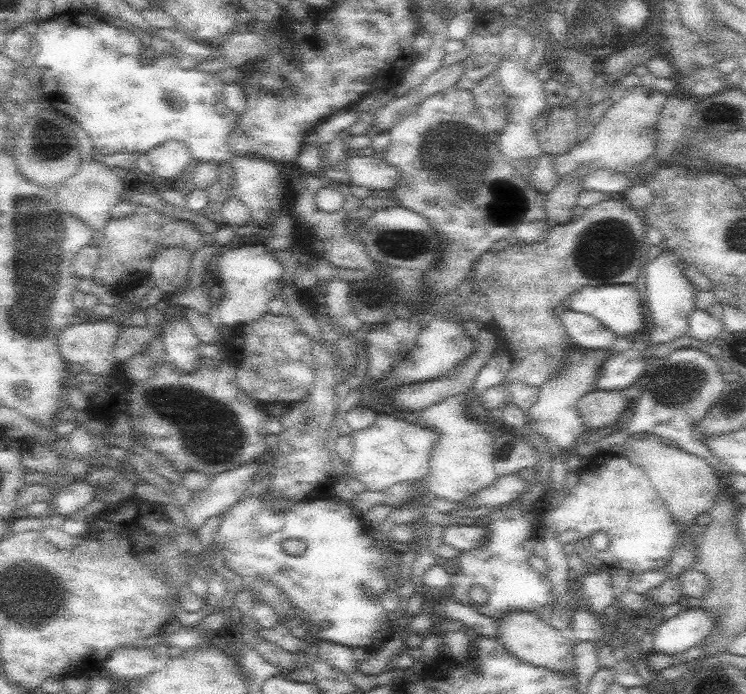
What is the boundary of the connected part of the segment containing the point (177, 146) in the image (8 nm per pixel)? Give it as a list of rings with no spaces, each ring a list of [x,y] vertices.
[[[163,142],[147,152],[153,166],[153,176],[159,178],[177,178],[185,174],[185,168],[191,162],[191,152],[183,142]]]

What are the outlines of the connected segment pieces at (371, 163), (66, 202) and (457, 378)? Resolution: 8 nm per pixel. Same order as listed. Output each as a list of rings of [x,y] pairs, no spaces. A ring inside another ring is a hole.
[[[351,154],[343,162],[349,172],[349,184],[353,186],[363,186],[367,190],[389,190],[395,186],[399,180],[399,172],[395,166],[389,166],[385,158],[375,158],[375,156],[359,156]]]
[[[73,124],[73,132],[75,132],[77,144],[81,148],[81,164],[79,164],[77,172],[73,176],[69,176],[65,182],[61,182],[53,192],[57,194],[59,204],[63,204],[69,214],[75,214],[87,226],[93,226],[93,230],[105,230],[105,226],[111,222],[111,210],[115,208],[117,202],[121,202],[121,196],[125,194],[125,190],[121,188],[121,180],[115,174],[115,170],[111,170],[109,166],[103,166],[103,162],[93,162],[89,158],[93,154],[93,146],[91,146],[91,140],[87,138],[85,130],[81,126]]]
[[[481,326],[481,332],[479,336],[475,338],[475,352],[471,356],[467,356],[455,370],[451,370],[447,376],[441,376],[441,378],[435,378],[435,380],[427,380],[427,382],[415,382],[415,384],[407,384],[407,386],[401,386],[399,390],[395,390],[395,394],[391,396],[391,406],[399,412],[421,412],[429,406],[435,406],[437,402],[443,402],[447,396],[455,396],[455,394],[465,394],[465,392],[471,392],[473,384],[475,384],[475,378],[477,374],[483,370],[485,362],[491,358],[493,350],[499,346],[497,342],[497,336],[489,330],[489,326]]]

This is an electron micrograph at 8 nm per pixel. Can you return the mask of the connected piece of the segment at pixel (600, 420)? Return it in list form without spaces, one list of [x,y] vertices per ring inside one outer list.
[[[593,390],[577,402],[577,414],[583,418],[587,424],[587,430],[603,430],[611,422],[619,418],[619,414],[625,408],[625,398],[615,392],[605,392],[605,390]]]

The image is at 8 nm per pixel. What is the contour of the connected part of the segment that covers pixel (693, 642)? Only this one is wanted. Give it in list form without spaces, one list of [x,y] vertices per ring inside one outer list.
[[[697,608],[677,614],[675,618],[661,622],[653,632],[653,650],[651,654],[679,654],[697,646],[711,634],[715,628],[715,616]]]

